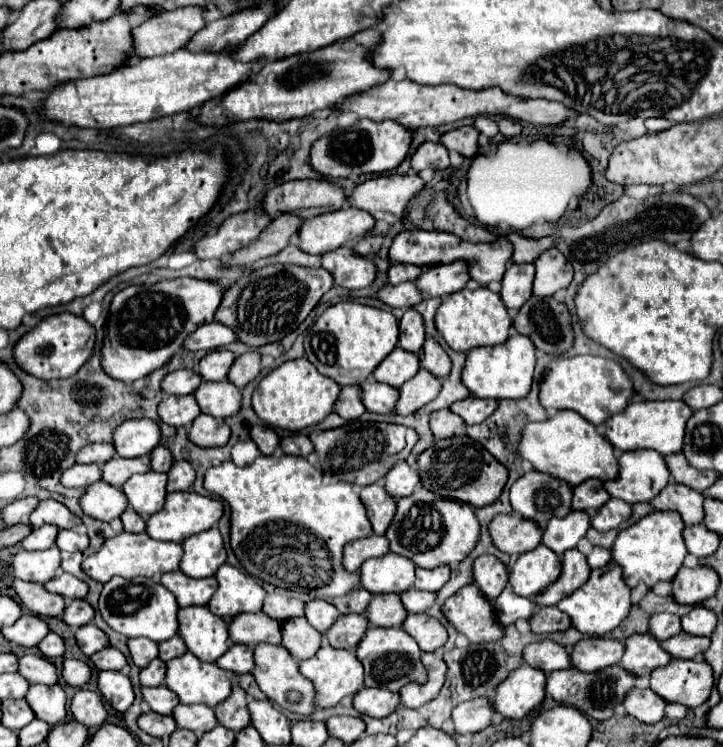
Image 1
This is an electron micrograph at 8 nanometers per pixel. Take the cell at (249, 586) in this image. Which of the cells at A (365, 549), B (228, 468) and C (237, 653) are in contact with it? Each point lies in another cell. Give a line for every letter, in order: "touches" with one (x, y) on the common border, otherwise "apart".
A: apart
B: touches (251, 576)
C: apart

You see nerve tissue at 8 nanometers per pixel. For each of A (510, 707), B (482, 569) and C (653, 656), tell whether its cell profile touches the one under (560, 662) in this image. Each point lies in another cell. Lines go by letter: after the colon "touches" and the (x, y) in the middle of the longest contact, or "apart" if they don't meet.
A: touches (536, 667)
B: apart
C: apart

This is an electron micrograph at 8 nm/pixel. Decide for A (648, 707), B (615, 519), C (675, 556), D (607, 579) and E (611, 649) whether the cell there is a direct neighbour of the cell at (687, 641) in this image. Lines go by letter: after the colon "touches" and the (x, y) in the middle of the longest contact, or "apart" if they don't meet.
A: apart
B: apart
C: apart
D: apart
E: apart

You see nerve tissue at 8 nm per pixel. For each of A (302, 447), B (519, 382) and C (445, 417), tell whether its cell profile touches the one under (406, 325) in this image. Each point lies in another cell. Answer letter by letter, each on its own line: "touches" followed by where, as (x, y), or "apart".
A: apart
B: apart
C: apart

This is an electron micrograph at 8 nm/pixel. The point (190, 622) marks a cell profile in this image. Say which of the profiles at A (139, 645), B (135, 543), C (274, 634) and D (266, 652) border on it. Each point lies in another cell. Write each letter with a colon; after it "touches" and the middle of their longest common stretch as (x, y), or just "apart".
A: apart
B: apart
C: touches (228, 634)
D: apart

